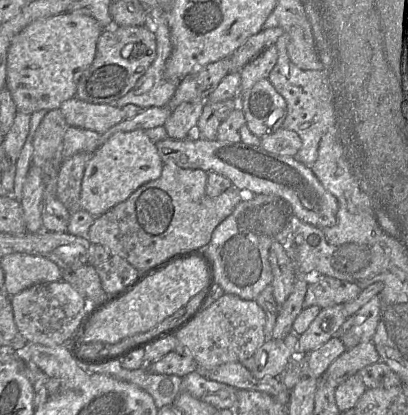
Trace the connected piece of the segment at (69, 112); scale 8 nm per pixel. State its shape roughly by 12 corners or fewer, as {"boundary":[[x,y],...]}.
{"boundary":[[76,96],[59,110],[69,126],[99,134],[126,120],[122,108]]}

